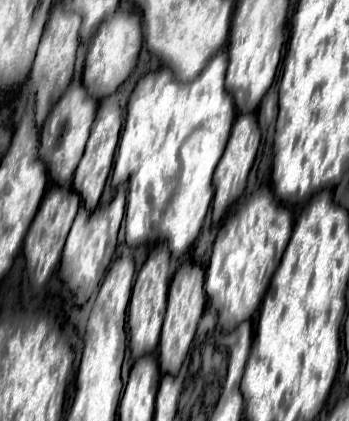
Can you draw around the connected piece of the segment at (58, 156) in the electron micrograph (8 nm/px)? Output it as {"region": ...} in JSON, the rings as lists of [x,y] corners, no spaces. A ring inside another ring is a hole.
{"region":[[[74,78],[70,82],[70,88],[66,88],[66,92],[62,94],[62,100],[58,100],[58,104],[54,104],[50,116],[46,118],[46,124],[40,130],[40,158],[44,160],[54,184],[68,186],[72,182],[74,170],[84,154],[90,126],[96,116],[96,108],[98,108],[98,104],[94,100],[90,100],[90,94],[86,92],[84,84],[78,78]]]}

